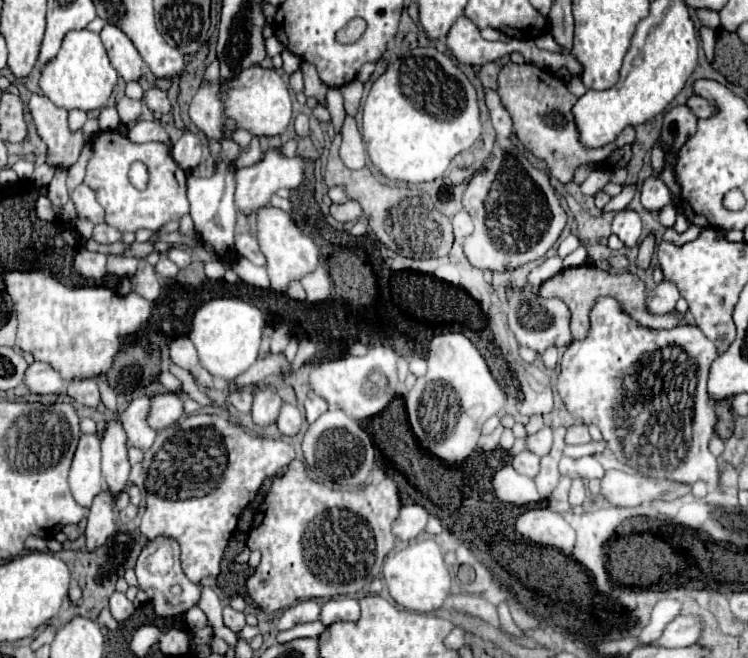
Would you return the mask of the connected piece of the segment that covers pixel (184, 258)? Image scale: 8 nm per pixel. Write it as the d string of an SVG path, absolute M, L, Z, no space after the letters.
M174 246L174 248L170 248L168 256L170 256L172 262L178 264L178 268L186 268L186 266L190 264L190 254L188 254L184 248L176 248L176 246Z

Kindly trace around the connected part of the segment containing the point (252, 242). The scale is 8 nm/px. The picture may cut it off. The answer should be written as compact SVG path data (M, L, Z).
M236 234L236 252L246 256L252 264L256 266L264 266L266 260L258 248L258 242L252 234Z

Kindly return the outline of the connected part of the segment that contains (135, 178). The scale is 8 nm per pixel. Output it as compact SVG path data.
M136 162L136 164L130 168L130 182L132 182L138 190L146 188L146 184L148 184L148 170L146 170L146 166L144 166L142 162Z

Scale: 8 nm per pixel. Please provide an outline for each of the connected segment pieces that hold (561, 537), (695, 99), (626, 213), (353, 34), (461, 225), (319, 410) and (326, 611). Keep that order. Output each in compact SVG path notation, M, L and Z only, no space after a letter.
M532 508L516 518L516 532L524 538L530 538L544 546L560 548L564 554L570 554L576 542L574 528L564 520L562 514L548 508Z
M692 96L692 98L688 100L688 106L692 108L692 112L694 112L698 118L710 118L710 116L714 116L714 114L718 112L718 106L716 106L714 102L702 98L702 96Z
M630 209L617 212L612 220L611 232L616 234L626 246L638 244L638 238L642 234L640 216Z
M354 18L354 20L350 20L350 24L346 24L346 26L336 34L336 38L338 38L338 42L342 42L342 44L352 44L354 40L358 40L358 38L362 36L364 30L366 30L366 22Z
M458 212L454 218L452 218L452 224L454 224L454 236L456 236L456 244L462 244L462 240L470 234L472 230L472 220L468 216L468 212Z
M314 392L308 394L304 406L306 406L306 418L308 418L310 424L312 424L314 420L318 420L318 416L322 416L322 414L328 410L326 400L322 400L322 398L320 398L318 394L314 394Z
M348 596L338 598L338 600L328 600L320 612L320 622L324 626L330 626L338 620L358 620L358 618L360 618L358 600L348 598Z

